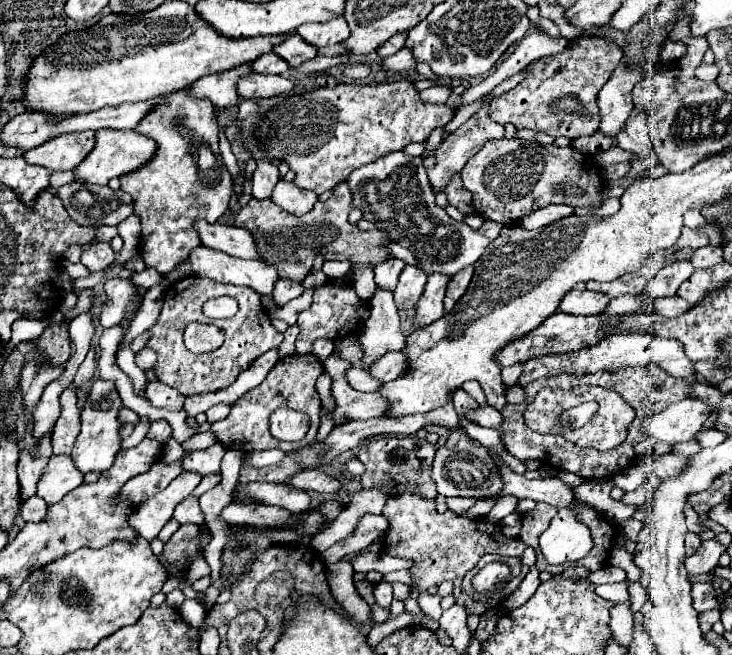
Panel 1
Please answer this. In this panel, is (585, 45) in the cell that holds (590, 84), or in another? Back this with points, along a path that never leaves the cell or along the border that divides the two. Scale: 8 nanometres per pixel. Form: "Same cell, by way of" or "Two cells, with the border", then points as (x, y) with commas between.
Same cell, by way of (592, 51)

